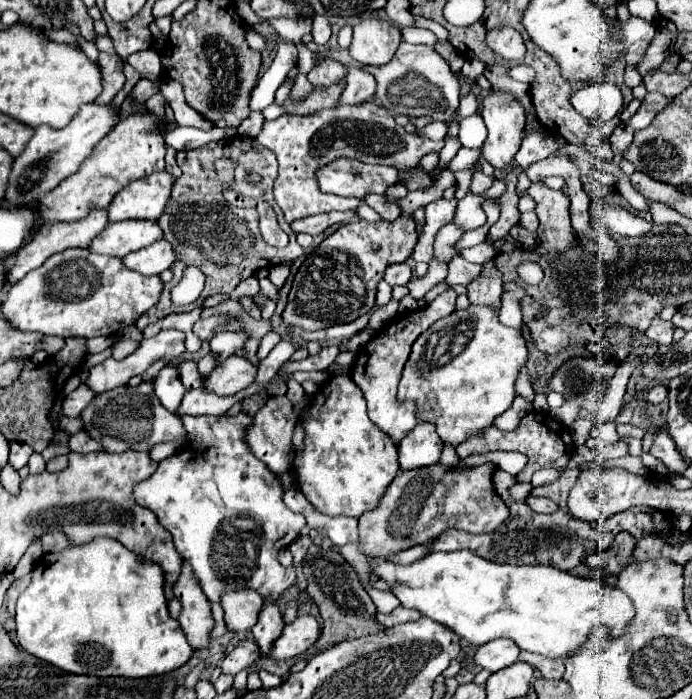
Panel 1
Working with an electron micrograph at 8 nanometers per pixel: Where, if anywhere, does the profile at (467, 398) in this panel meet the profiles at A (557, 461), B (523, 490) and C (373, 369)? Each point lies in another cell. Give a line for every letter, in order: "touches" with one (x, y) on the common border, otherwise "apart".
A: touches (475, 435)
B: apart
C: touches (406, 362)

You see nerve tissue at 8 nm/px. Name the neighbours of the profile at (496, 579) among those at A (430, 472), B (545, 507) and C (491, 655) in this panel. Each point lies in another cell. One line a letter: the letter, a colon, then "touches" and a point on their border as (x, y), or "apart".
A: touches (379, 559)
B: apart
C: touches (500, 638)

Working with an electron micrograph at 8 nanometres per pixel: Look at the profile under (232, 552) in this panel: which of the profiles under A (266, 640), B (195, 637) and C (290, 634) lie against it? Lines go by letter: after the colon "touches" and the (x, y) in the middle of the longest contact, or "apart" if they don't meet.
A: touches (270, 598)
B: touches (198, 579)
C: apart

